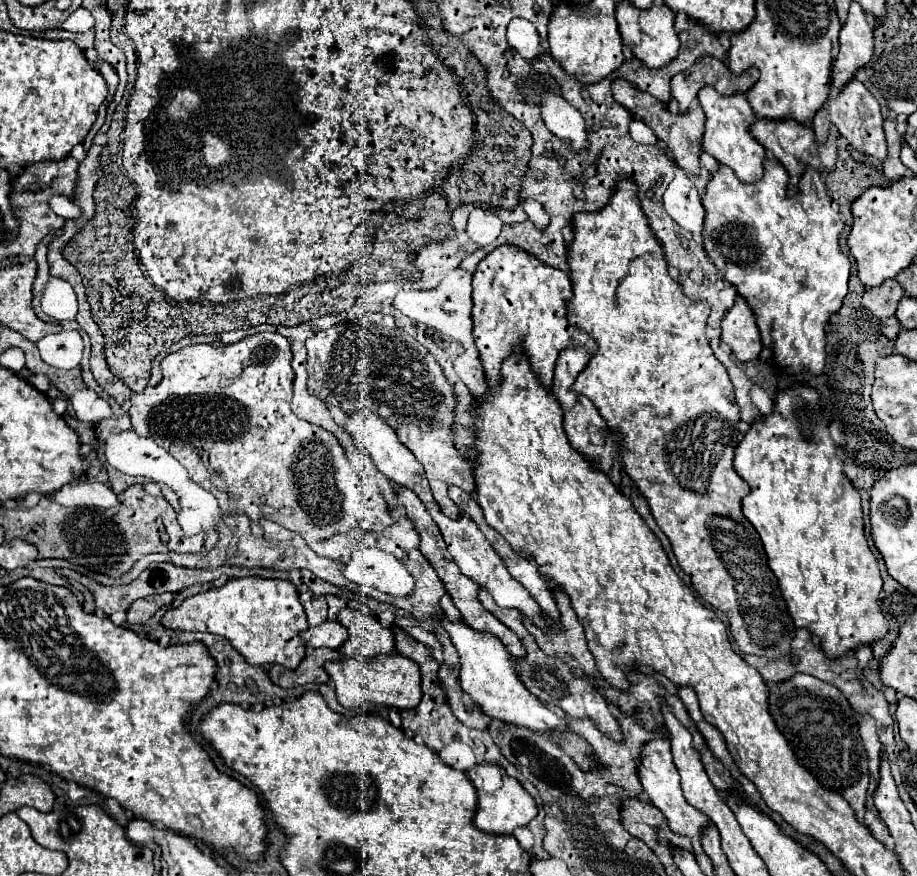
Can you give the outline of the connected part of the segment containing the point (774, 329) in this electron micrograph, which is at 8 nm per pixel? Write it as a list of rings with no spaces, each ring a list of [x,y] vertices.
[[[772,161],[764,163],[764,177],[752,185],[740,183],[730,169],[720,165],[702,197],[702,205],[706,209],[702,231],[704,249],[712,263],[724,271],[726,281],[736,287],[740,297],[744,297],[752,309],[762,345],[772,349],[774,365],[792,375],[802,371],[820,375],[826,359],[826,323],[832,313],[840,311],[842,299],[848,293],[850,259],[842,253],[838,243],[844,231],[844,221],[842,215],[832,209],[832,199],[816,171],[806,171],[794,197],[788,195],[788,179],[790,177],[784,167]]]

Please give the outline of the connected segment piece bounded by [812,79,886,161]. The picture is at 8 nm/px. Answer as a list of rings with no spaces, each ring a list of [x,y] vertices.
[[[852,79],[852,83],[848,83],[848,87],[844,87],[844,91],[840,91],[840,95],[830,95],[828,103],[822,107],[820,113],[816,113],[812,129],[816,135],[816,141],[820,145],[826,143],[830,127],[834,125],[840,135],[852,145],[852,149],[876,157],[878,161],[886,159],[886,137],[884,137],[884,129],[882,129],[882,113],[880,113],[880,105],[878,101],[872,97],[872,93],[856,79]]]

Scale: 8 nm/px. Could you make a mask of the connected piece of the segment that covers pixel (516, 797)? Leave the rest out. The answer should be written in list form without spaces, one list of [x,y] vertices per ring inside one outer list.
[[[474,767],[468,769],[468,777],[470,777],[470,781],[474,783],[474,787],[478,791],[478,811],[476,811],[476,817],[474,817],[474,823],[476,823],[478,829],[482,829],[486,833],[504,835],[504,833],[512,833],[516,827],[528,825],[536,817],[538,809],[536,809],[534,799],[526,793],[526,789],[518,783],[518,779],[510,777],[506,771],[502,771],[502,779],[504,779],[502,787],[496,789],[496,791],[492,791],[492,793],[488,793],[488,791],[484,791],[480,787],[480,777],[476,775]]]

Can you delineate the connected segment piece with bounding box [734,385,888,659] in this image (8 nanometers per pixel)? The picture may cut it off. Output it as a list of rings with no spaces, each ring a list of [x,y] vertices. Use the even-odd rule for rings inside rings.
[[[800,385],[778,393],[772,415],[754,421],[736,447],[734,469],[752,489],[750,495],[742,499],[742,511],[762,539],[768,567],[778,577],[778,587],[796,629],[808,629],[816,635],[828,659],[842,657],[860,645],[872,645],[884,639],[888,623],[878,599],[882,577],[864,537],[860,495],[842,473],[842,461],[828,433],[828,419],[822,415],[816,389]]]

